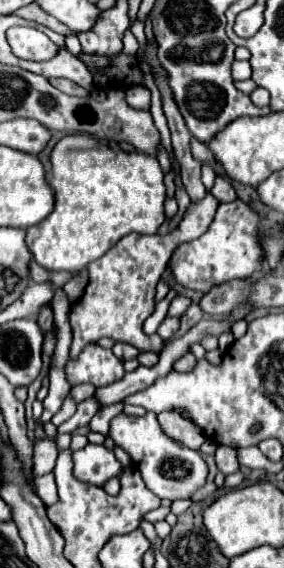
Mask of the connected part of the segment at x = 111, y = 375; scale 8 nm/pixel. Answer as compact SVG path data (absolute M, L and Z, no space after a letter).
M87 344L77 360L69 358L65 364L65 378L71 386L89 382L95 388L113 384L125 376L124 364L111 352L97 344Z

